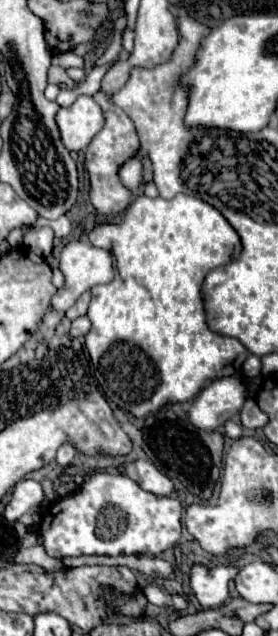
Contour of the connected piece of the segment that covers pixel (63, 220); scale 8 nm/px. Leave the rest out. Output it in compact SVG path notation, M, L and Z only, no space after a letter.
M61 216L57 220L45 220L45 218L39 218L35 222L35 226L51 226L55 230L55 236L59 238L65 238L71 234L71 222L67 220L67 216Z

